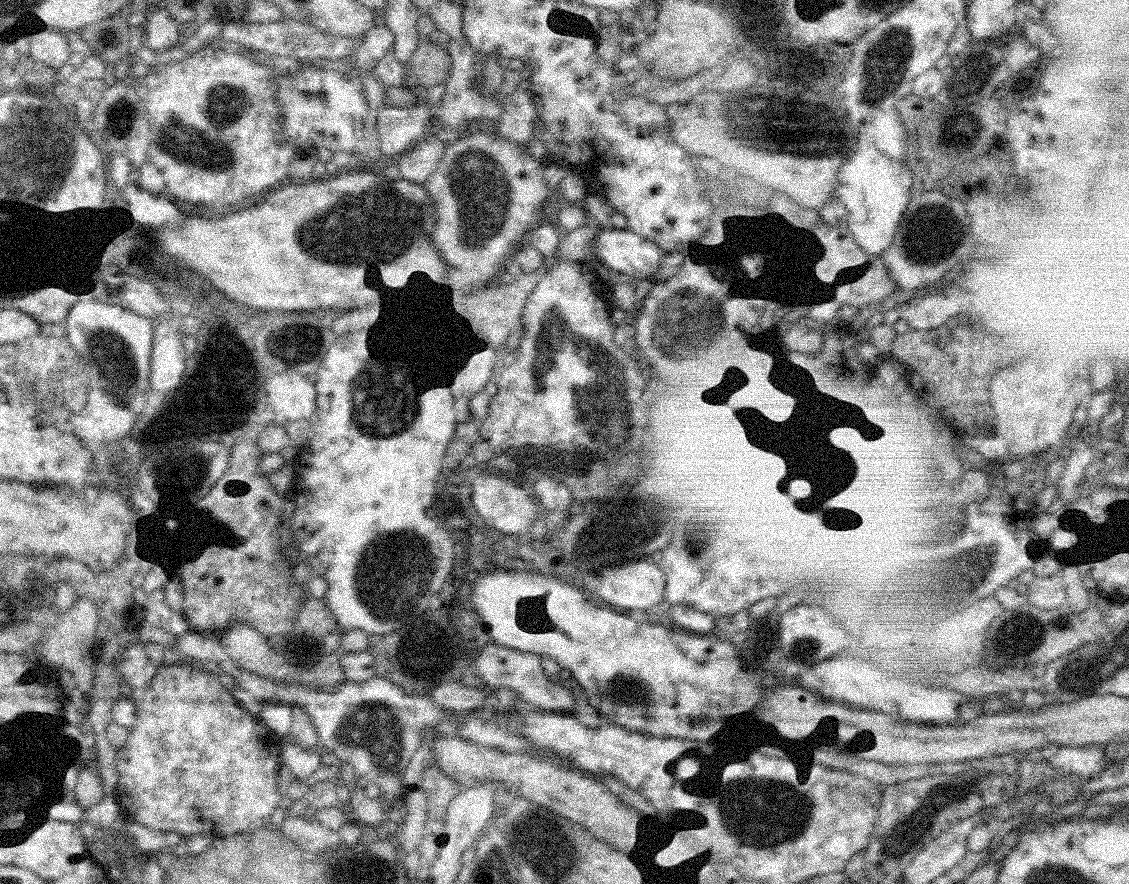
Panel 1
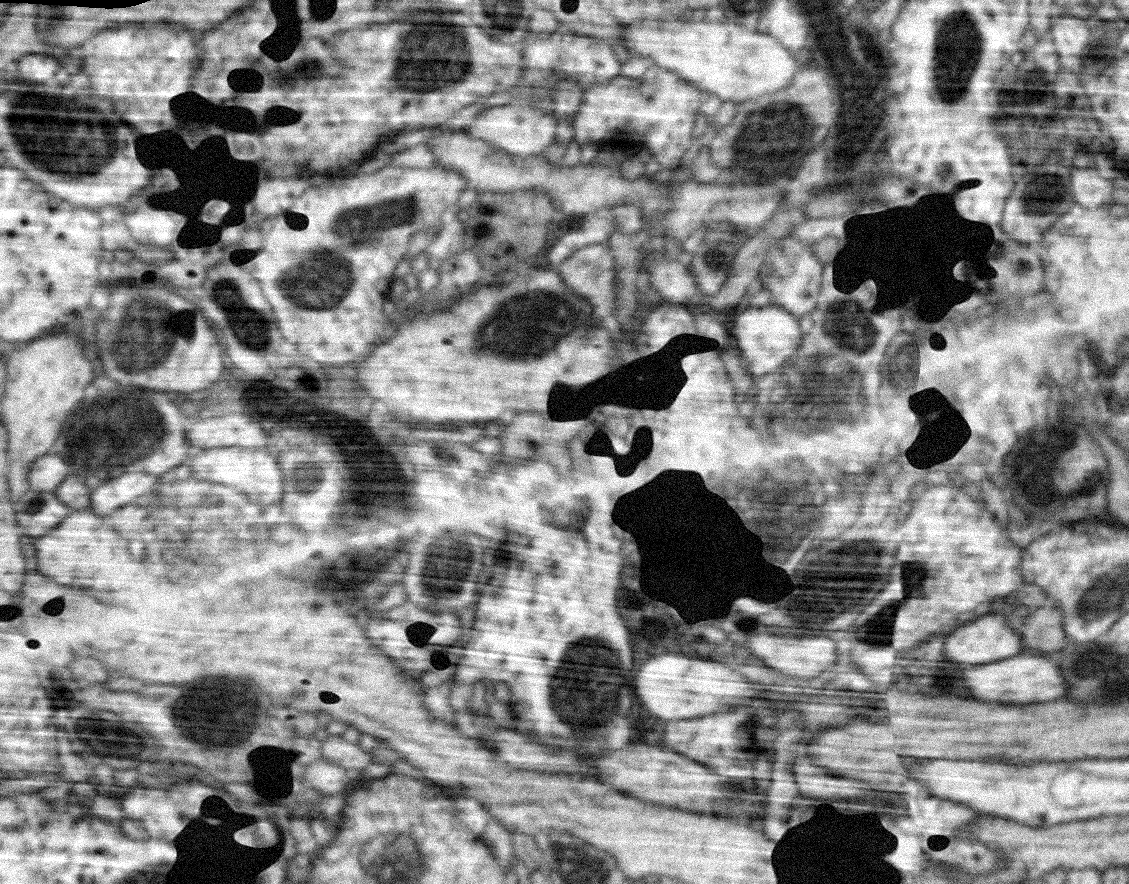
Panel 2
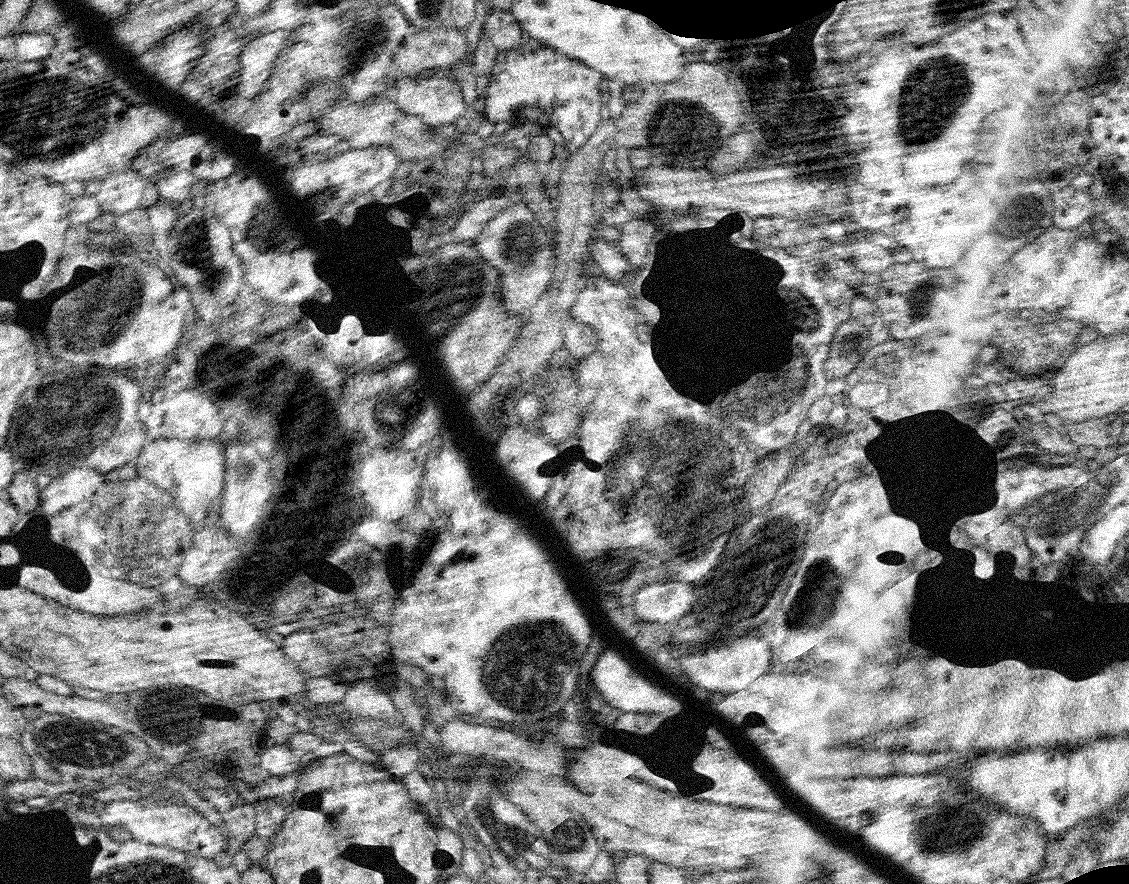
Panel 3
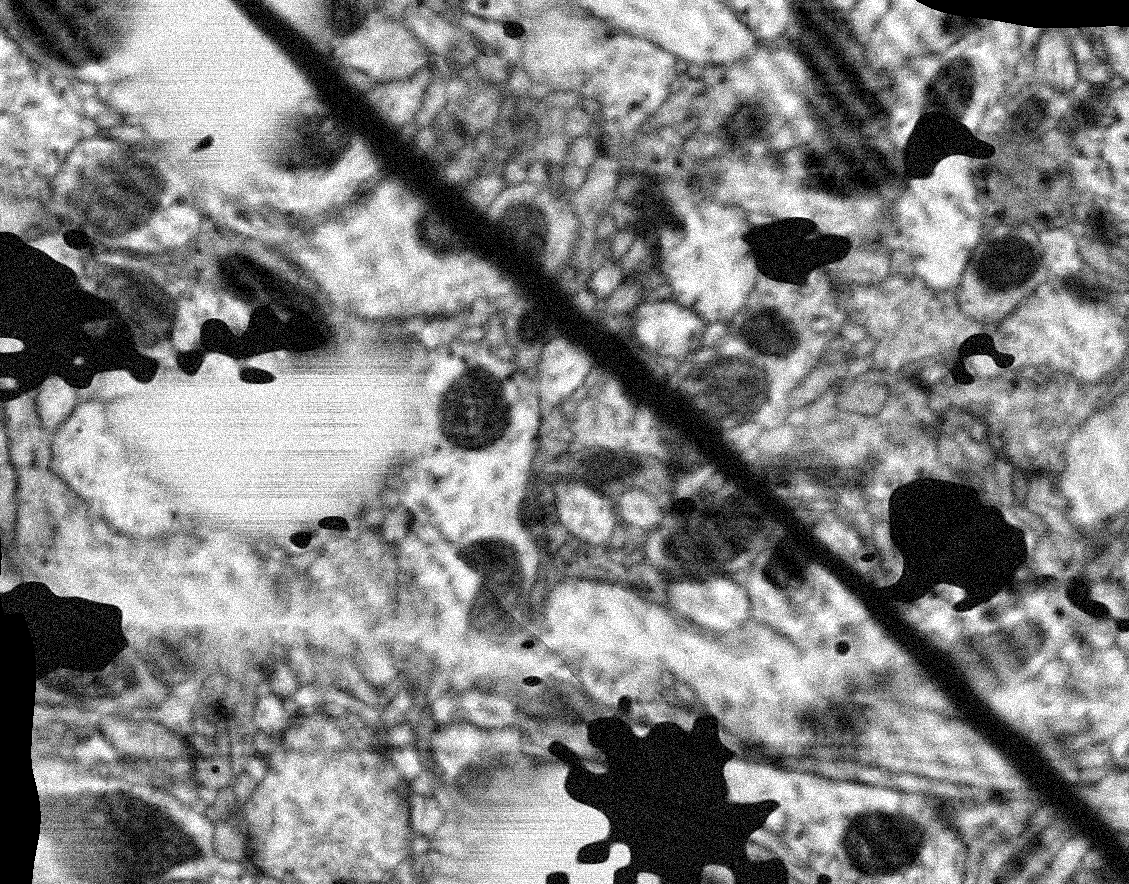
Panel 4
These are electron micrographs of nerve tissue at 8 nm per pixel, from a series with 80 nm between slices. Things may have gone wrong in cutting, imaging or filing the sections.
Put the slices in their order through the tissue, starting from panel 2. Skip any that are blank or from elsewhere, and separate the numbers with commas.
2, 3, 4, 1

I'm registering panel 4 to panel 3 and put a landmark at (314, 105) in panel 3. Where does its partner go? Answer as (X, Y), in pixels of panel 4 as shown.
(338, 30)

